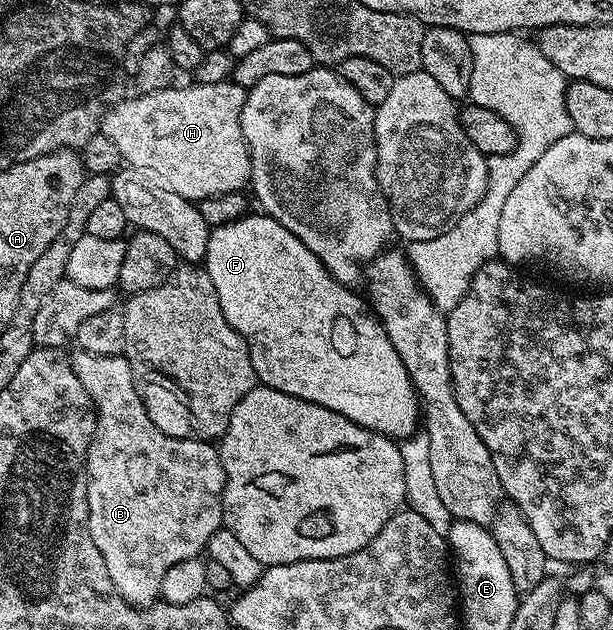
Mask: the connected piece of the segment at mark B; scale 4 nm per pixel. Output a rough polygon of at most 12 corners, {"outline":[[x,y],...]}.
{"outline":[[75,351],[87,526],[127,602],[224,524],[210,441],[165,435],[132,362]]}

